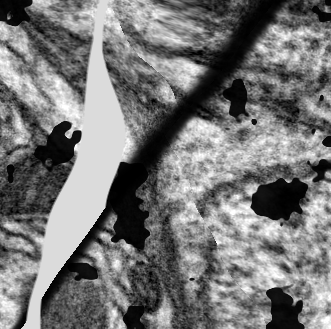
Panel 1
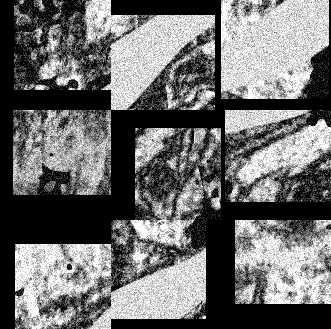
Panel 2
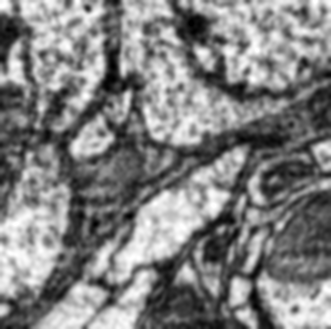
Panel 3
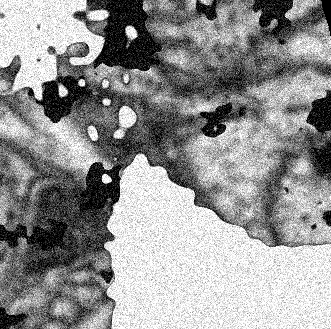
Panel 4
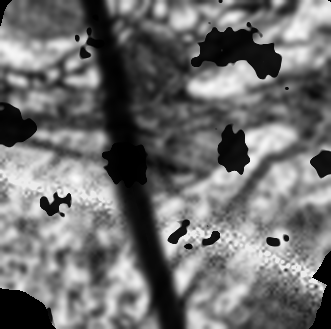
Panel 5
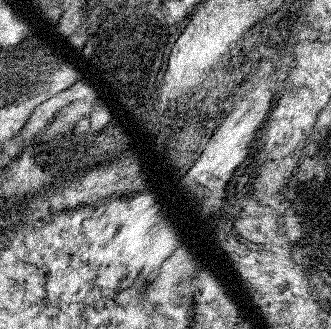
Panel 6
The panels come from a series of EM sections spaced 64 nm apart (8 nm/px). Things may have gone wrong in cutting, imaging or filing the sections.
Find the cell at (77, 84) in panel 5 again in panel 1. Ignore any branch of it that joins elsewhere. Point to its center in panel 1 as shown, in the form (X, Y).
(115, 258)

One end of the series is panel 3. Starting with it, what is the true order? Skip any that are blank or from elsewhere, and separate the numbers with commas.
3, 2, 4, 1, 6, 5

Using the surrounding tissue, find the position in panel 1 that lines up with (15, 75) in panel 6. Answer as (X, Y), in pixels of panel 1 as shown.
(73, 317)

